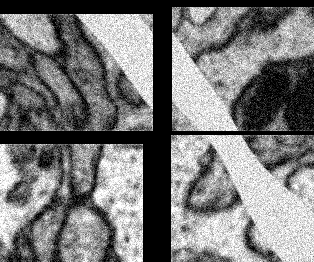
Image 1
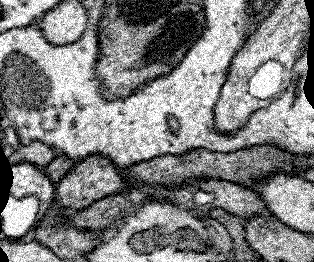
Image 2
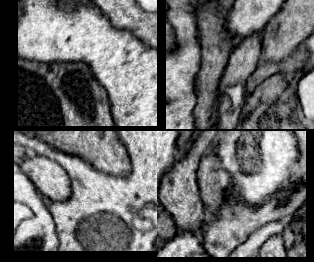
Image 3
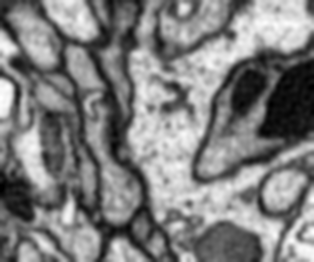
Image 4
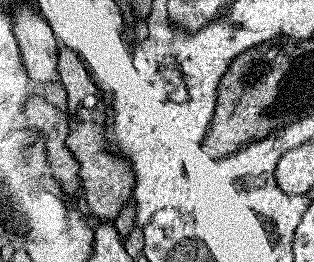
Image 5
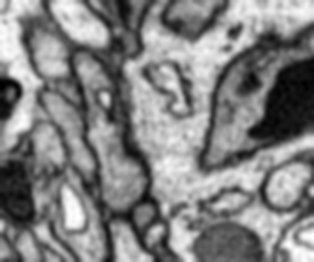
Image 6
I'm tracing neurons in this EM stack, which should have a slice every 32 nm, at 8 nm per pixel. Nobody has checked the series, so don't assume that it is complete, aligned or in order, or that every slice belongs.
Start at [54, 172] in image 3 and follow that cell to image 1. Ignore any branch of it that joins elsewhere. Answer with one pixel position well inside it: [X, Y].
[308, 193]

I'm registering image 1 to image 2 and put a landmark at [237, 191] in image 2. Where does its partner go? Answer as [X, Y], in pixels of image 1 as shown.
[68, 82]

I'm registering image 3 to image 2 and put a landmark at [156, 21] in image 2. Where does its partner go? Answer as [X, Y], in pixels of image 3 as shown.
[62, 108]

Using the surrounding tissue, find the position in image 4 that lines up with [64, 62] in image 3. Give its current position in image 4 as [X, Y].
[264, 63]

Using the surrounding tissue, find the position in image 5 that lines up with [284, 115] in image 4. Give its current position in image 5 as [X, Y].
[296, 94]

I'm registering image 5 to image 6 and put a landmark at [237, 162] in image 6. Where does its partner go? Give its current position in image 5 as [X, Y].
[245, 145]

